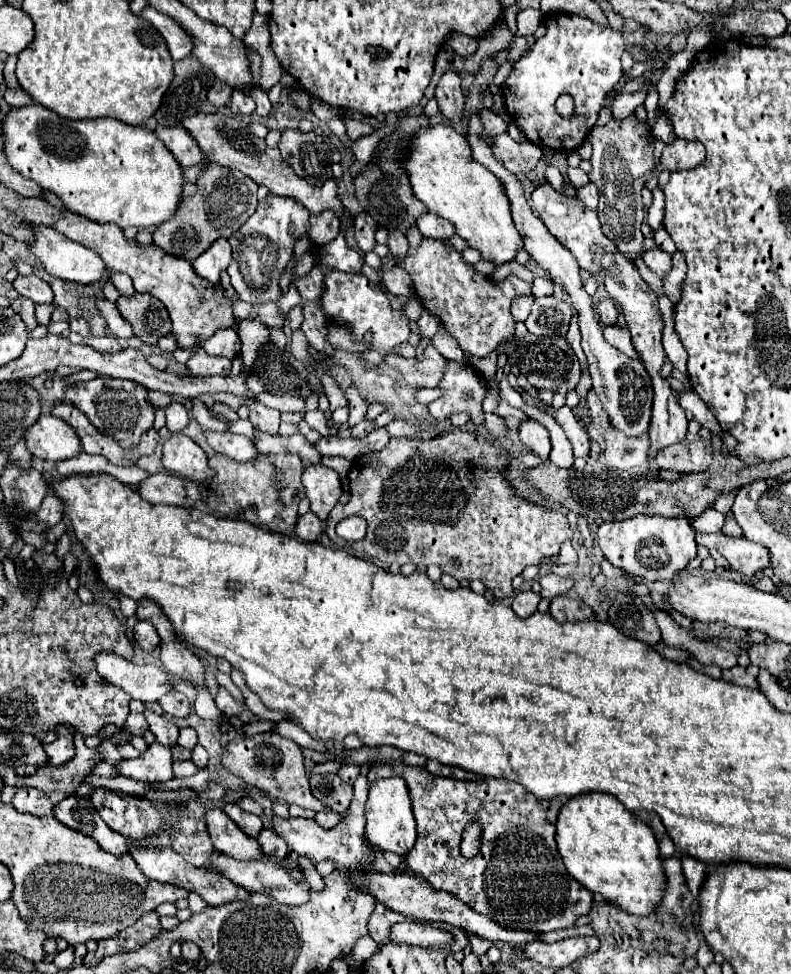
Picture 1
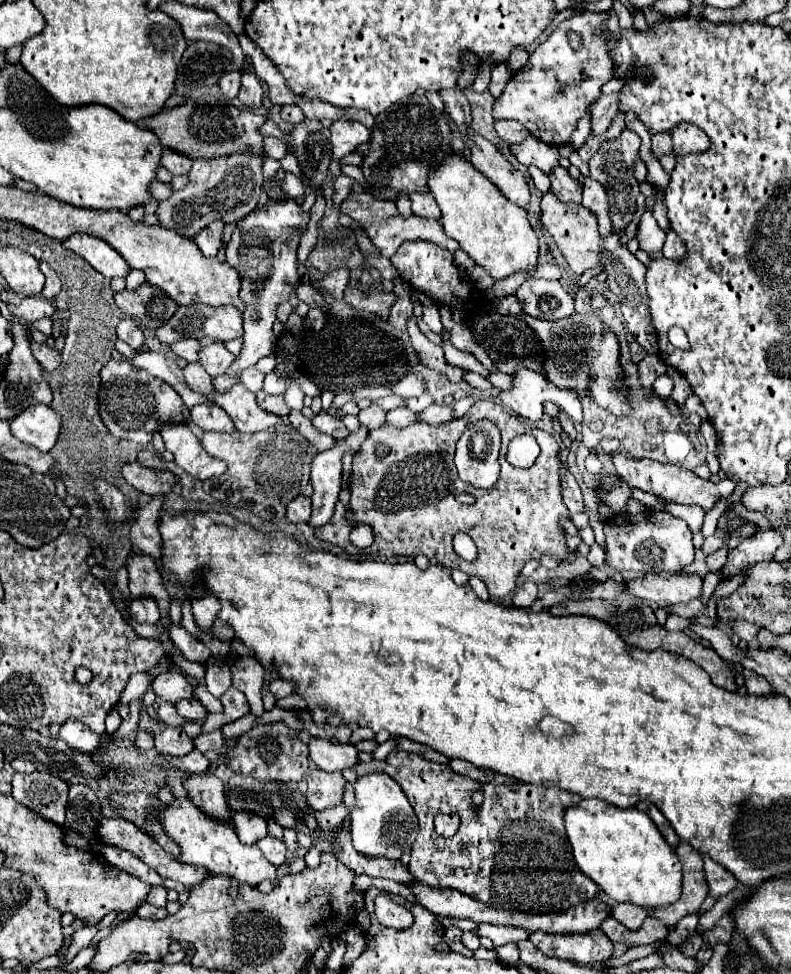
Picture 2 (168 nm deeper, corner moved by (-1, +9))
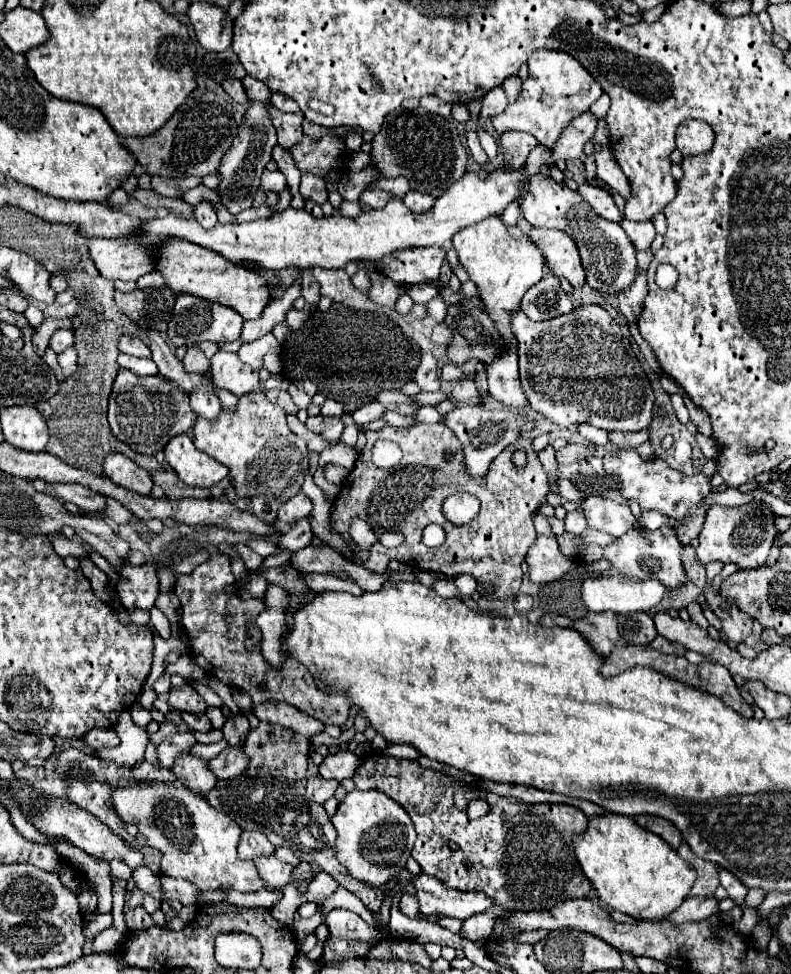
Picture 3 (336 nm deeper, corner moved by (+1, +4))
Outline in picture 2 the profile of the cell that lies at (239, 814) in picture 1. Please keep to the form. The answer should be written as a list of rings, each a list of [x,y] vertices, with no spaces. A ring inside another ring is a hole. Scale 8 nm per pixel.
[[[233,814],[233,824],[239,840],[247,846],[253,846],[267,836],[267,822],[255,814]]]

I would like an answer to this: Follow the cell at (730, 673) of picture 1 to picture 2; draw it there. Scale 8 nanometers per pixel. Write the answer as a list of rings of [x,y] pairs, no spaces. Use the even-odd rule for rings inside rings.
[[[743,670],[743,676],[745,676],[745,688],[747,688],[749,694],[763,696],[763,694],[771,694],[773,692],[773,688],[769,686],[769,682],[763,676],[759,676],[759,674],[751,672],[751,670]]]

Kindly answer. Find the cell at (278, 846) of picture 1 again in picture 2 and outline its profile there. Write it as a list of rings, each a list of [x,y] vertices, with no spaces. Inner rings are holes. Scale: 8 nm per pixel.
[[[267,836],[267,838],[263,838],[259,844],[259,850],[263,852],[263,856],[273,864],[273,866],[283,866],[283,864],[287,864],[287,848],[285,848],[285,844],[281,842],[281,840],[275,840],[275,838],[271,838],[271,836]]]

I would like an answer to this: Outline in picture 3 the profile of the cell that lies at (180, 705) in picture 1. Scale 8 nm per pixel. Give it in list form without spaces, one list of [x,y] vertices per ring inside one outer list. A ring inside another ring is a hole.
[[[183,711],[183,713],[181,713],[181,719],[183,719],[185,725],[187,725],[189,729],[193,729],[193,731],[209,731],[209,729],[211,729],[211,721],[209,721],[209,717],[207,717],[205,713],[193,715],[193,713]]]

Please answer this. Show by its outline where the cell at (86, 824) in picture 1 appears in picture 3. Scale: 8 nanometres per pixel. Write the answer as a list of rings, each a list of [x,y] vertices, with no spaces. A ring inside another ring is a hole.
[[[149,867],[133,869],[133,879],[135,879],[135,885],[143,893],[147,893],[147,895],[151,895],[155,899],[163,899],[161,897],[161,881],[159,881],[159,877]]]

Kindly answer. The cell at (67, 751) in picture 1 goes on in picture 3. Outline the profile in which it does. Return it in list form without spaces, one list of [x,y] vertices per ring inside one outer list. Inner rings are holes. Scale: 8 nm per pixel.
[[[93,729],[93,731],[87,731],[83,737],[81,737],[83,745],[87,745],[89,749],[93,751],[99,751],[99,749],[111,749],[111,747],[117,747],[119,745],[119,737],[113,729]]]

